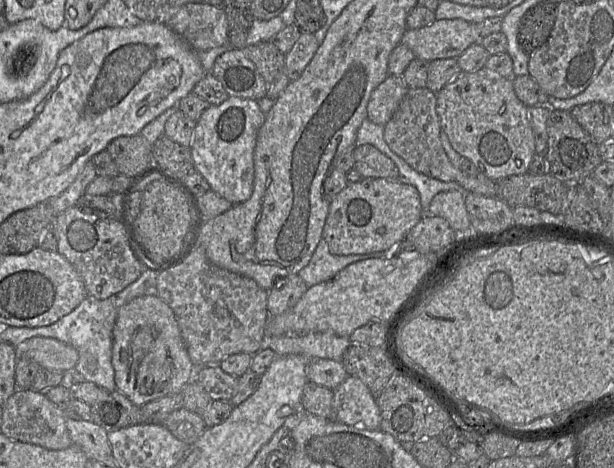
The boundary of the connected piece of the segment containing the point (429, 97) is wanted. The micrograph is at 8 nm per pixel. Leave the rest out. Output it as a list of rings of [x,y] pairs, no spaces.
[[[424,88],[409,89],[392,118],[384,126],[384,139],[391,150],[416,171],[444,182],[456,182],[464,192],[498,196],[498,183],[484,175],[468,176],[448,158],[440,140],[440,118],[436,111],[437,94]]]

